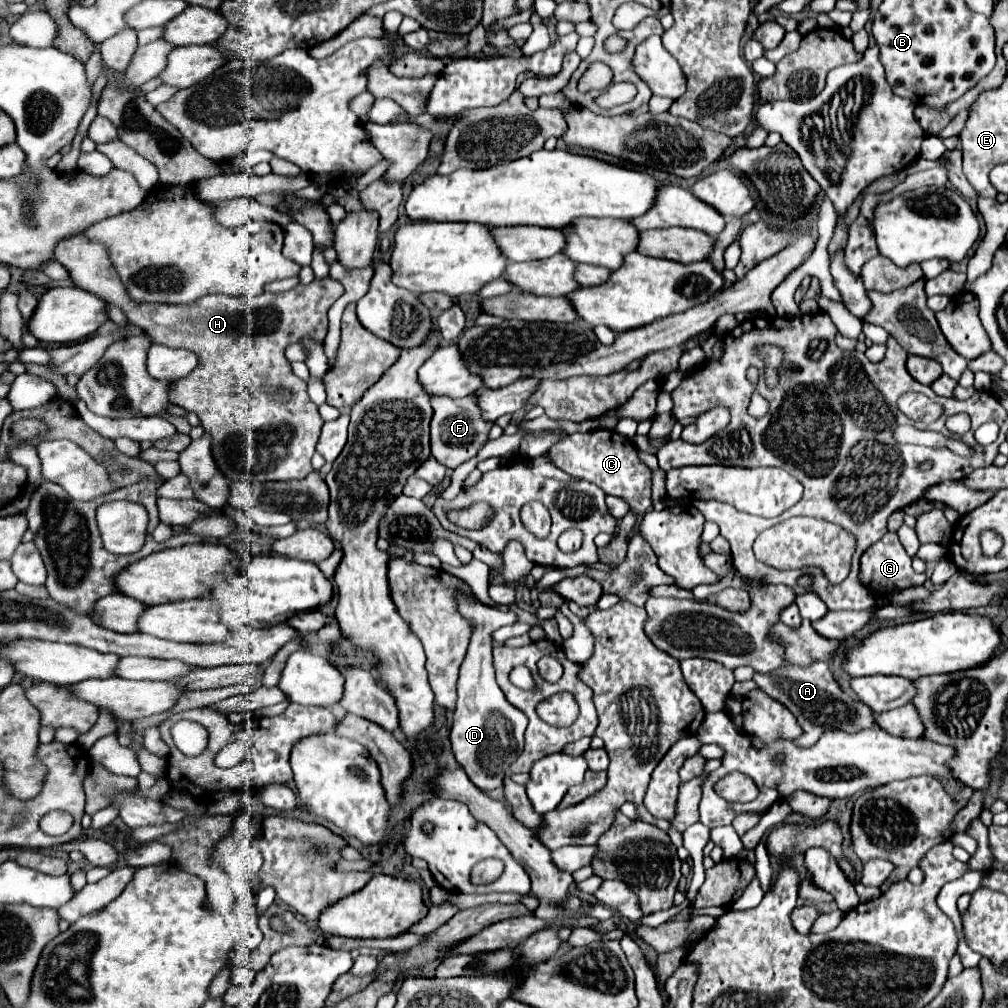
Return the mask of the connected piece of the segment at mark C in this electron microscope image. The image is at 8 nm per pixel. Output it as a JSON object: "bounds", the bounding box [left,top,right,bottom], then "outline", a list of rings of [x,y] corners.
{"bounds":[546,429,652,517],"outline":[[[596,429],[588,433],[572,433],[566,439],[554,443],[546,455],[564,473],[590,481],[608,495],[624,499],[630,505],[630,511],[638,513],[638,517],[642,517],[652,507],[652,469],[640,461],[636,445],[618,431]]]}

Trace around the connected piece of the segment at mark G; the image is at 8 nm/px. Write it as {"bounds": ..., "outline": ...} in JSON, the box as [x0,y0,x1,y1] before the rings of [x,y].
{"bounds":[860,533,926,597],"outline":[[[886,533],[886,537],[866,549],[860,561],[860,577],[876,597],[888,597],[894,591],[924,585],[926,581],[926,575],[914,573],[910,555],[904,551],[896,533]]]}

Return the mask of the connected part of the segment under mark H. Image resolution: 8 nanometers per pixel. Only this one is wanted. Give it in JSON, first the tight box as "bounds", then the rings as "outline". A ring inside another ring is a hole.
{"bounds":[54,233,342,481],"outline":[[[78,233],[76,237],[72,235],[58,241],[54,257],[66,267],[74,285],[120,307],[128,321],[148,333],[154,343],[162,343],[166,347],[182,347],[196,353],[196,369],[170,387],[168,399],[172,405],[180,405],[188,411],[194,411],[200,417],[204,429],[212,433],[212,453],[218,463],[218,469],[228,481],[286,481],[302,479],[312,471],[310,459],[320,437],[322,419],[318,415],[318,407],[306,393],[306,381],[292,373],[290,363],[284,357],[284,347],[288,343],[300,341],[304,335],[324,341],[328,331],[326,313],[332,303],[342,295],[342,283],[334,281],[328,275],[324,279],[314,279],[310,285],[296,285],[284,293],[262,293],[258,297],[206,295],[188,305],[138,305],[128,299],[128,293],[110,263],[106,245],[88,239],[84,233]],[[270,389],[288,389],[288,401],[278,401],[278,397],[270,395]]]}

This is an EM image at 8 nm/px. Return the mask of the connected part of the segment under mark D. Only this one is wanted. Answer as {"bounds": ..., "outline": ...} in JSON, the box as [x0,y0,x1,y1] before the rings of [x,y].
{"bounds":[450,593,528,793],"outline":[[[458,593],[460,613],[474,623],[472,641],[468,647],[466,661],[460,669],[458,679],[458,703],[454,709],[454,725],[450,731],[452,751],[456,761],[464,767],[470,781],[484,793],[502,785],[502,777],[506,775],[510,763],[524,749],[524,729],[528,725],[526,715],[514,709],[504,697],[494,679],[492,665],[492,639],[490,633],[502,625],[512,625],[518,615],[514,611],[498,611],[484,607],[480,603],[470,603],[466,595]]]}

